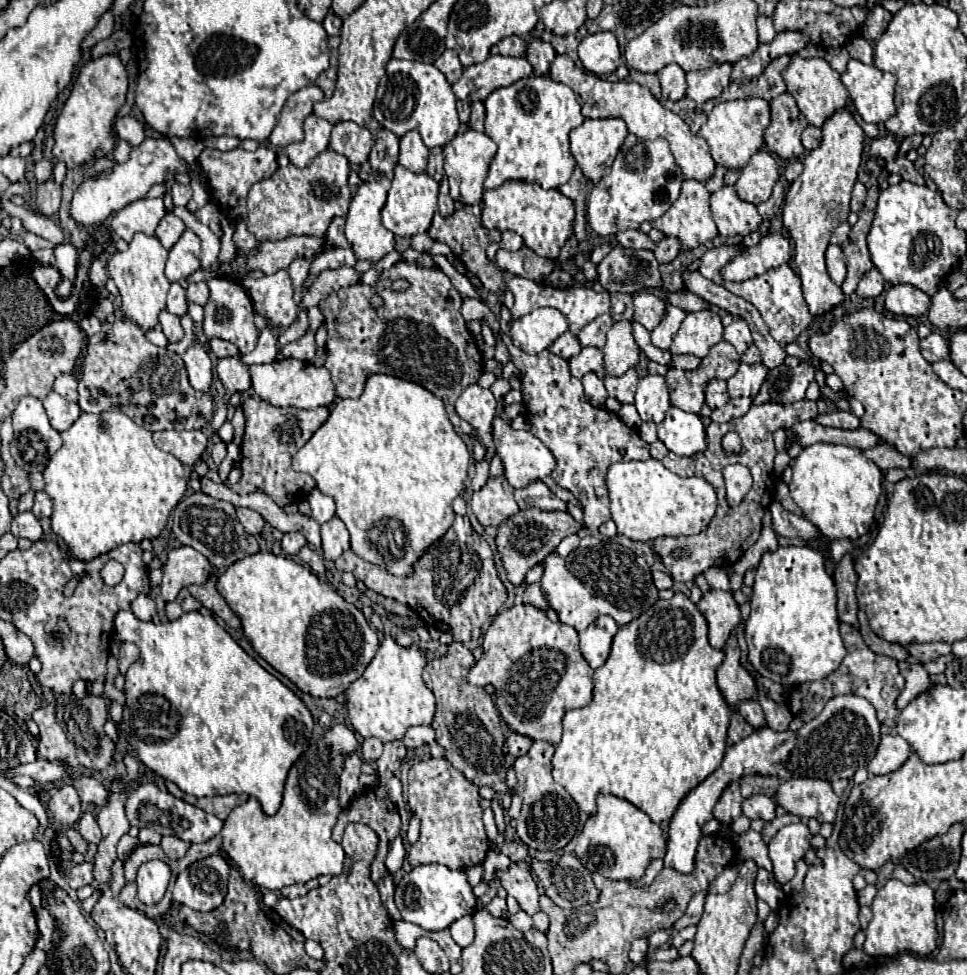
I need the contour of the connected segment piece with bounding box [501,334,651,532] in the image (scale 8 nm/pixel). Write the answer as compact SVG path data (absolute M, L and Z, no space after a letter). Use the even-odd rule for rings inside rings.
M501 334L501 338L509 348L511 362L521 370L523 404L527 408L531 432L551 450L557 460L551 478L557 482L557 486L573 492L573 496L581 502L585 528L593 532L611 518L605 486L607 468L621 460L649 460L649 444L639 438L635 428L623 424L617 414L603 408L593 408L589 404L581 380L571 376L569 362L565 358L549 350L529 356L511 346L507 334Z

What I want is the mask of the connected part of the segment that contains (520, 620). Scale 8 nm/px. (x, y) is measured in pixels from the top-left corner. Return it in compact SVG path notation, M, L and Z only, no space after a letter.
M519 604L497 614L483 640L483 656L471 668L469 684L495 686L497 710L511 730L557 744L565 712L585 708L593 700L593 670L579 652L577 630L549 620L543 610Z

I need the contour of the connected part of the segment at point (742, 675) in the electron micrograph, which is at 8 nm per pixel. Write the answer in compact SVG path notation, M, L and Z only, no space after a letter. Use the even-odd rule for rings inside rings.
M735 634L729 636L723 652L725 652L725 660L717 668L717 686L725 696L727 704L735 708L739 700L757 698L757 684L739 662L739 644Z

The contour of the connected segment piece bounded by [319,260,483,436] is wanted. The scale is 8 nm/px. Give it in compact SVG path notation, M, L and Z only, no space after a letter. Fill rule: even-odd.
M405 260L397 262L389 270L383 270L375 286L357 282L347 288L339 288L337 292L331 292L325 300L321 300L319 310L321 310L321 314L325 318L325 326L327 326L325 368L329 370L331 378L333 378L337 396L339 398L359 398L369 374L381 372L381 374L399 376L399 378L417 382L423 388L427 388L429 392L433 392L435 396L439 396L445 404L451 424L455 426L455 432L459 436L471 434L473 428L465 420L461 420L455 412L455 400L459 398L463 388L467 388L479 380L479 376L483 372L483 358L479 354L475 338L467 330L467 324L465 324L459 308L461 308L461 296L455 290L455 286L451 284L447 274L443 274L439 268L423 268L417 264L409 264ZM399 278L409 282L407 290L397 292L391 288L393 282ZM373 294L379 294L383 298L381 308L371 306Z

